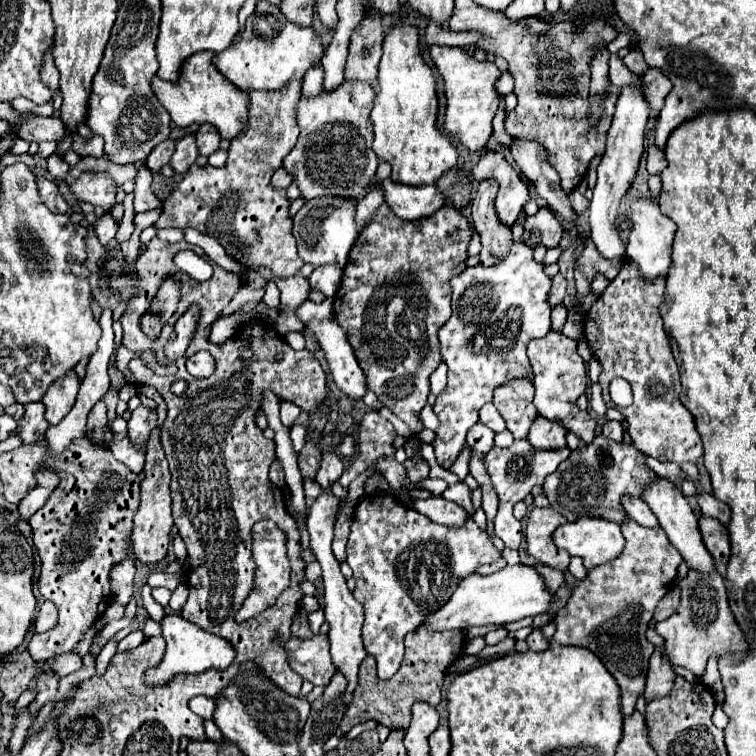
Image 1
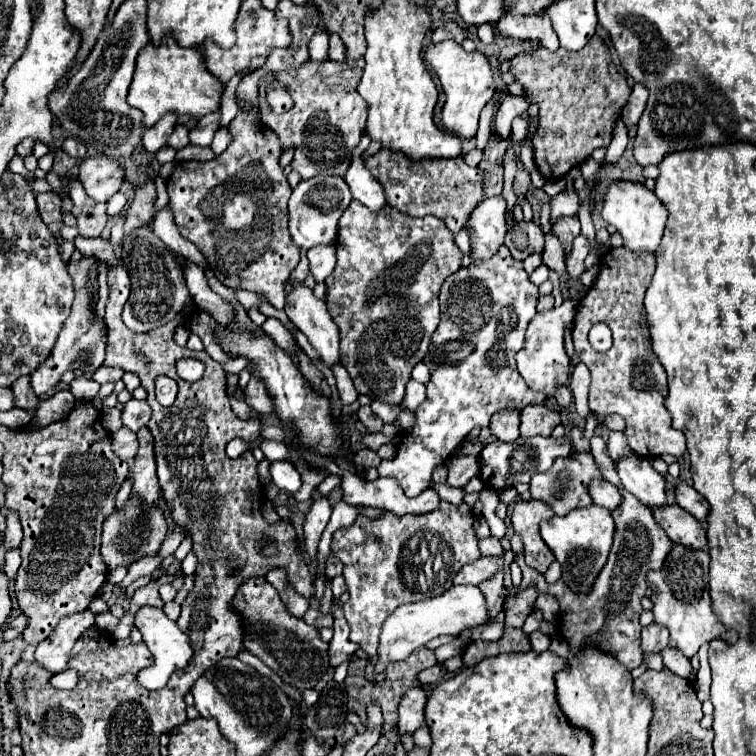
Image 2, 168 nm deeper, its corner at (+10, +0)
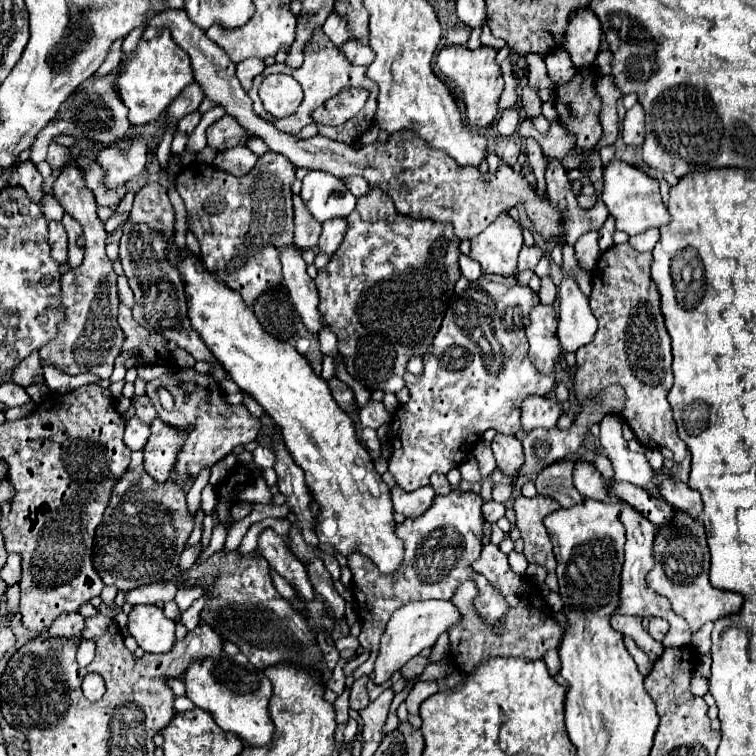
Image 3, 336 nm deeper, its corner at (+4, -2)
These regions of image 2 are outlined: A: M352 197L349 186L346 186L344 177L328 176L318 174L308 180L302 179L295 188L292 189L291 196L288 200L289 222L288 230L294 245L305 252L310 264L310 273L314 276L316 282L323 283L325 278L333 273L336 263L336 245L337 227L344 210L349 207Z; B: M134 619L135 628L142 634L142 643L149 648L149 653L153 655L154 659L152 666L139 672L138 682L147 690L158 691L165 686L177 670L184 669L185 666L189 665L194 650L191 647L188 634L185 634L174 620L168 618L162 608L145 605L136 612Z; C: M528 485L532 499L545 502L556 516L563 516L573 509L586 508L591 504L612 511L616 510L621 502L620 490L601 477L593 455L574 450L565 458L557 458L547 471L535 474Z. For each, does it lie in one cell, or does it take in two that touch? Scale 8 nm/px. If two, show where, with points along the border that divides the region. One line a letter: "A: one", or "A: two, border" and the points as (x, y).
A: two, border (333, 245), (313, 245), (304, 251)
B: one
C: two, border (600, 477), (593, 478), (587, 485), (588, 495), (593, 503)

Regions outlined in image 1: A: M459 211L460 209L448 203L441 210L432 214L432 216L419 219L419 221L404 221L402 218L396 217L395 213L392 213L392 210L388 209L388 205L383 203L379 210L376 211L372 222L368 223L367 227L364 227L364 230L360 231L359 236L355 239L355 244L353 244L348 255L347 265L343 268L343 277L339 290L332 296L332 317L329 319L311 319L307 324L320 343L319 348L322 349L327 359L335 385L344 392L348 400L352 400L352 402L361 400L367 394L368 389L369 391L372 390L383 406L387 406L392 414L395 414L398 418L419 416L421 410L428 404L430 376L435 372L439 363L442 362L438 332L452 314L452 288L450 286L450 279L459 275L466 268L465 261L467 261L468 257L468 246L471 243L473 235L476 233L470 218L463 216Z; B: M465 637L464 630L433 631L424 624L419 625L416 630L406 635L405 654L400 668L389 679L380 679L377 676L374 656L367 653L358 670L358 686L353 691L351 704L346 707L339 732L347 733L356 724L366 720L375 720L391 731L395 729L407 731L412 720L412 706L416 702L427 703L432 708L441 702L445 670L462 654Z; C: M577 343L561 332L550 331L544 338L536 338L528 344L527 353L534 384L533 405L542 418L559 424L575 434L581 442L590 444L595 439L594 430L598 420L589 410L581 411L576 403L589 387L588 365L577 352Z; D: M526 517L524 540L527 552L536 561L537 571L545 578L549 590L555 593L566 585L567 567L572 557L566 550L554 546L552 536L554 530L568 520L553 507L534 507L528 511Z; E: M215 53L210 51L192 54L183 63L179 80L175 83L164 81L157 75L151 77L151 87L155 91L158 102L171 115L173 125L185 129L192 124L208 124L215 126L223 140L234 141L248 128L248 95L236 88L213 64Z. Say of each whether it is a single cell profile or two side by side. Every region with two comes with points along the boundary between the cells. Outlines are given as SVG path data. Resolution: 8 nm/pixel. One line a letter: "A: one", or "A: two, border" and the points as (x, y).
A: two, border (332, 317), (345, 333), (346, 341), (366, 376), (368, 388)
B: one
C: one
D: two, border (535, 563), (549, 565), (552, 568), (562, 569), (566, 572)
E: one

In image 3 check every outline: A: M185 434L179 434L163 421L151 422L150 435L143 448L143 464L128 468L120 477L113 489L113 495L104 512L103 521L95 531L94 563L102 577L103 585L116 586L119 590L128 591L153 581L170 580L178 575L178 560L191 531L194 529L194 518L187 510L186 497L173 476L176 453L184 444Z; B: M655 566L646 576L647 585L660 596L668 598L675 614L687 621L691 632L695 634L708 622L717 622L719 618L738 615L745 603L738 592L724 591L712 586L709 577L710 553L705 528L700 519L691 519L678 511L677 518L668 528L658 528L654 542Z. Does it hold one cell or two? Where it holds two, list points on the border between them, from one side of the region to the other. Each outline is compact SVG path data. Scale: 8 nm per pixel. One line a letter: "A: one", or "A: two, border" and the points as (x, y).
A: two, border (142, 465), (144, 471), (158, 483), (162, 483), (167, 478), (172, 477)
B: one

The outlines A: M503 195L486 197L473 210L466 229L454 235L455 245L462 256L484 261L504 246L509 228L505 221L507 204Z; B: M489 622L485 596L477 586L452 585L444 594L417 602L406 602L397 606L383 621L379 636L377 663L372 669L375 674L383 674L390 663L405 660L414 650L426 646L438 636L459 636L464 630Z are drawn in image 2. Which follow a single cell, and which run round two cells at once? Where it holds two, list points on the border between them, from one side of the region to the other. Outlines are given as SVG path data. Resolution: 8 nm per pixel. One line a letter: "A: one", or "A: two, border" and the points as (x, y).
A: two, border (467, 228), (469, 242), (470, 255)
B: one

